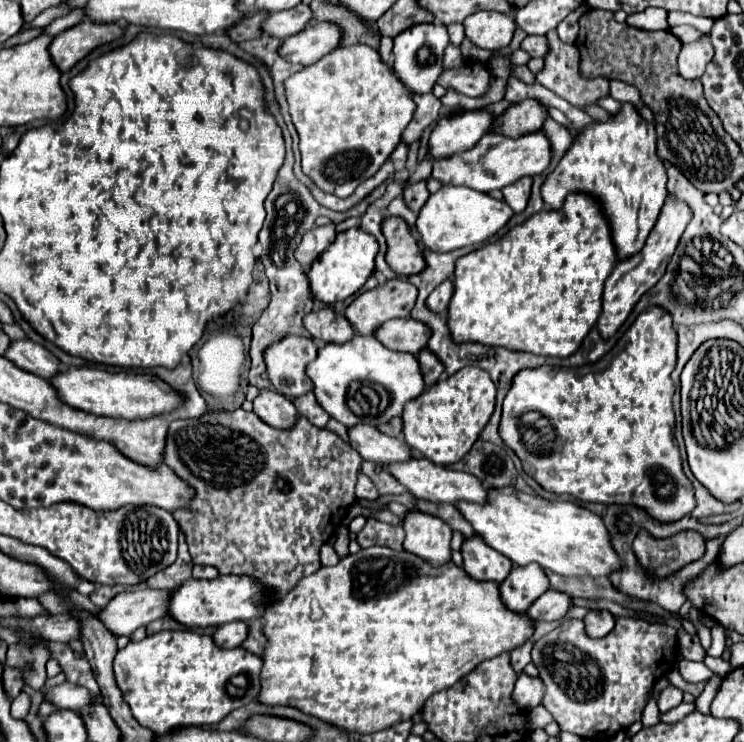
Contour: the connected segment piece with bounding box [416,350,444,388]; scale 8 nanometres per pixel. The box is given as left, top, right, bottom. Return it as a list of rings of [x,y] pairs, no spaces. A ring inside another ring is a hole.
[[[422,350],[416,358],[418,358],[418,364],[420,364],[420,368],[422,368],[424,384],[426,384],[426,388],[430,388],[430,386],[436,384],[436,382],[440,380],[440,376],[444,374],[444,366],[442,366],[442,362],[440,362],[434,354],[430,354],[430,352],[426,352],[426,350]]]

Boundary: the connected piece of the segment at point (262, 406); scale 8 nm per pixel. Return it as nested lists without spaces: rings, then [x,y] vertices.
[[[262,390],[258,394],[258,398],[254,400],[254,414],[272,428],[282,430],[290,430],[298,418],[298,410],[294,408],[292,400],[274,390]]]

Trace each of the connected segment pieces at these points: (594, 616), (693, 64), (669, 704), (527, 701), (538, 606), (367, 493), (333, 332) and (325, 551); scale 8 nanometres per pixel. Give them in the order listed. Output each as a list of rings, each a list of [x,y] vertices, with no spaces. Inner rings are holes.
[[[590,610],[584,616],[586,634],[590,634],[592,638],[606,636],[614,628],[614,622],[616,622],[616,618],[608,610]]]
[[[704,36],[698,42],[684,44],[682,52],[678,56],[680,76],[686,78],[686,80],[698,80],[698,78],[702,78],[702,72],[706,72],[706,64],[712,58],[714,58],[714,48],[712,48],[708,36]]]
[[[670,684],[670,686],[666,686],[666,688],[658,694],[656,702],[658,702],[660,712],[668,712],[668,710],[676,708],[676,706],[682,702],[682,690],[678,690],[676,686]]]
[[[520,674],[516,688],[514,688],[514,700],[522,710],[530,710],[542,702],[544,696],[544,684],[540,678],[532,678],[528,674]]]
[[[548,590],[546,594],[542,594],[526,612],[526,616],[530,616],[530,620],[538,622],[538,620],[562,620],[570,610],[570,596],[558,590]]]
[[[358,474],[358,484],[356,484],[356,498],[366,498],[366,500],[378,500],[380,494],[372,480],[364,474]]]
[[[326,306],[318,312],[306,314],[304,326],[312,338],[316,338],[324,344],[326,342],[338,342],[338,344],[348,342],[354,336],[354,328],[348,324],[348,320],[344,316],[334,314],[334,310],[330,306]]]
[[[325,543],[320,549],[320,559],[322,566],[335,566],[340,558],[330,543]]]

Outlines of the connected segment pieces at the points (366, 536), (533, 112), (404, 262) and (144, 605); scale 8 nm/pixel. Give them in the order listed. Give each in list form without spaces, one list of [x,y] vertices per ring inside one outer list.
[[[368,518],[366,526],[358,532],[358,544],[360,548],[370,548],[370,546],[386,546],[392,550],[402,550],[404,542],[404,530],[398,526]]]
[[[522,100],[512,104],[506,114],[496,118],[492,132],[500,132],[510,138],[518,138],[526,132],[536,132],[542,128],[542,120],[548,116],[548,106],[538,100]]]
[[[390,216],[382,224],[382,232],[388,242],[386,262],[390,264],[390,268],[400,276],[410,276],[410,274],[422,272],[426,262],[424,262],[418,242],[410,234],[408,224],[402,218]]]
[[[168,590],[120,592],[96,616],[114,636],[130,636],[136,628],[166,616],[168,594]]]

